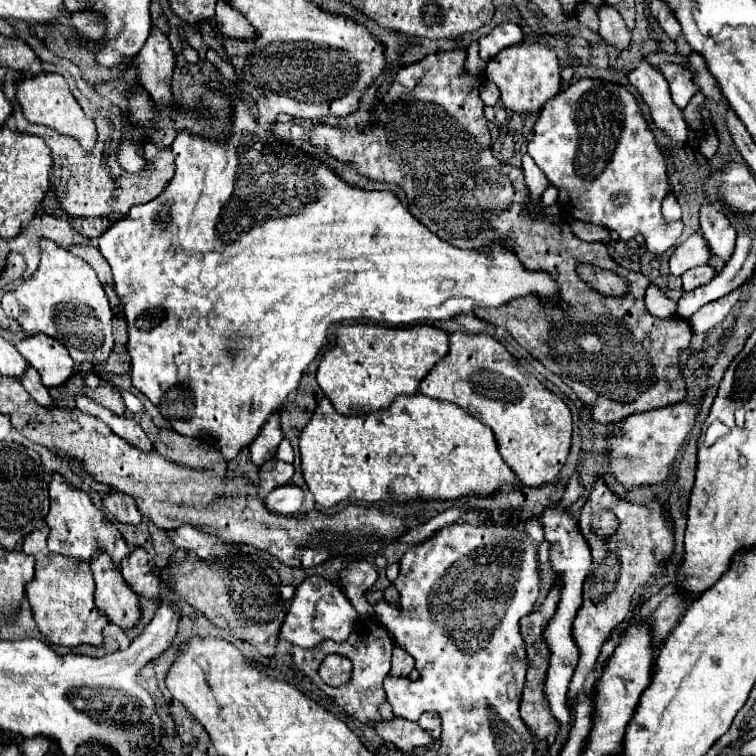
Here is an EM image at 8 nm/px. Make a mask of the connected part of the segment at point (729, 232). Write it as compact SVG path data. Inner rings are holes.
M702 203L700 207L700 231L708 241L712 255L722 257L724 261L732 257L737 231L726 215L710 203Z

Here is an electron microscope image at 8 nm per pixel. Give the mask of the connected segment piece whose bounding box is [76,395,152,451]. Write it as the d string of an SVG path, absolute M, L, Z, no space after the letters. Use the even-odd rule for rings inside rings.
M76 395L76 407L84 413L94 415L96 419L104 421L116 435L120 435L122 439L126 439L128 443L136 445L142 451L150 451L152 443L146 437L146 433L142 431L142 427L138 425L136 419L132 419L130 415L114 415L110 409L102 407L100 403L94 403L94 399L84 397L84 395Z

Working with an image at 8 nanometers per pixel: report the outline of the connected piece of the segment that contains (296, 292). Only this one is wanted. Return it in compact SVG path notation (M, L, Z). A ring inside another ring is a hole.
M208 81L206 87L208 87L208 89L216 89L216 91L220 91L222 95L228 95L228 97L232 99L232 133L230 133L230 139L228 139L228 141L212 143L212 141L208 141L208 139L204 139L202 135L194 135L194 133L188 133L188 131L180 131L180 135L178 135L178 137L174 139L174 143L172 143L172 151L174 151L174 155L176 155L176 173L174 173L174 177L170 179L170 183L164 187L164 191L162 191L156 199L152 199L150 203L132 207L126 217L122 217L120 221L116 221L108 231L104 231L104 233L98 237L98 247L100 247L102 255L104 255L104 259L106 259L106 261L110 263L110 267L112 267L114 289L118 291L120 303L122 303L122 307L124 307L124 317L126 317L126 323L128 323L128 345L126 345L126 351L128 351L128 355L132 357L132 371L130 371L130 375L132 375L132 385L134 385L140 393L144 393L144 395L160 409L162 417L172 425L172 429L174 429L176 433L186 435L186 437L196 437L196 439L202 442L204 441L207 444L209 441L213 443L213 447L222 453L222 457L224 457L226 461L232 461L244 447L248 447L248 445L258 437L258 433L260 433L260 429L264 427L266 419L270 419L270 415L274 415L274 413L280 413L280 409L282 409L282 405L286 403L290 391L294 391L294 389L298 387L298 381L300 381L300 377L302 377L302 371L304 371L304 369L310 365L310 361L318 355L320 347L328 343L326 333L328 333L328 327L334 325L334 323L354 321L354 319L356 319L356 321L358 321L358 319L368 319L368 321L376 321L376 323L382 323L382 321L384 321L384 323L390 323L390 325L416 323L416 321L424 321L424 319L430 319L430 321L448 321L448 319L456 319L456 317L462 315L462 313L472 313L476 307L502 307L502 305L506 305L508 301L518 299L518 297L526 297L526 295L536 295L544 305L548 305L548 303L560 303L560 301L562 301L560 291L558 291L558 285L554 283L554 279L552 279L550 273L526 269L526 267L522 265L522 261L518 259L518 255L514 255L512 251L506 251L504 245L500 245L500 243L490 243L490 247L484 249L484 251L470 251L470 249L452 247L450 243L446 243L446 241L442 241L440 237L436 237L436 235L434 235L428 227L424 227L418 219L414 219L414 217L410 215L410 211L402 205L402 201L400 201L392 191L366 191L366 189L360 189L360 187L356 187L356 185L346 183L346 181L342 179L342 175L338 175L332 167L328 167L328 165L326 165L324 161L320 161L318 157L312 157L312 155L308 155L308 153L296 149L294 145L286 143L284 139L276 137L272 131L262 129L262 127L258 125L256 117L252 115L250 107L248 107L240 97L232 95L220 81Z

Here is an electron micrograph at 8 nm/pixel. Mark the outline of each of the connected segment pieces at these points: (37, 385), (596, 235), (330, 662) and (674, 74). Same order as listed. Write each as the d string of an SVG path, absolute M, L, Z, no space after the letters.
M26 367L26 375L22 375L22 379L18 379L18 381L20 381L20 385L34 397L36 403L46 405L46 407L52 405L52 399L50 399L50 395L48 395L48 389L42 385L38 371L34 371L32 367Z
M572 221L570 223L572 227L572 233L582 239L582 241L588 241L588 243L596 243L596 241L606 241L610 237L608 229L604 227L598 227L598 225L592 225L592 223L582 223L582 221Z
M330 655L320 665L322 681L332 687L346 683L350 679L350 671L352 671L352 663L340 655Z
M664 65L660 67L660 71L670 83L670 93L674 103L680 109L684 109L690 103L690 99L698 93L698 87L692 83L692 73L686 67L678 67L678 65Z

